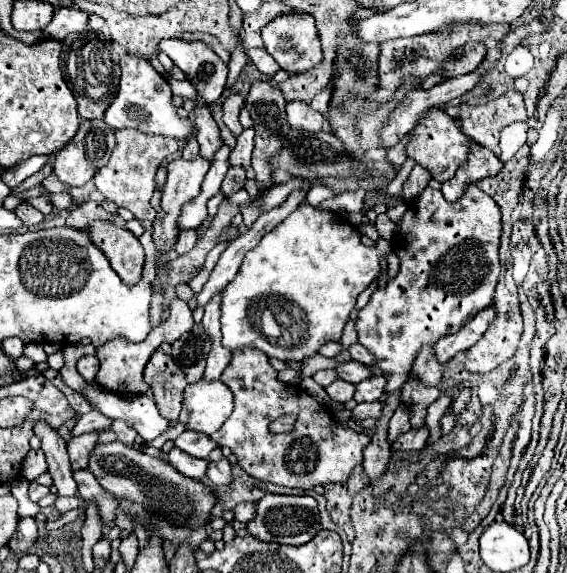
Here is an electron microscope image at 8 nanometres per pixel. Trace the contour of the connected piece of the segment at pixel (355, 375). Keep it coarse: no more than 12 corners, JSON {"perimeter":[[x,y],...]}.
{"perimeter":[[347,361],[335,367],[343,381],[359,383],[371,377],[369,367]]}

